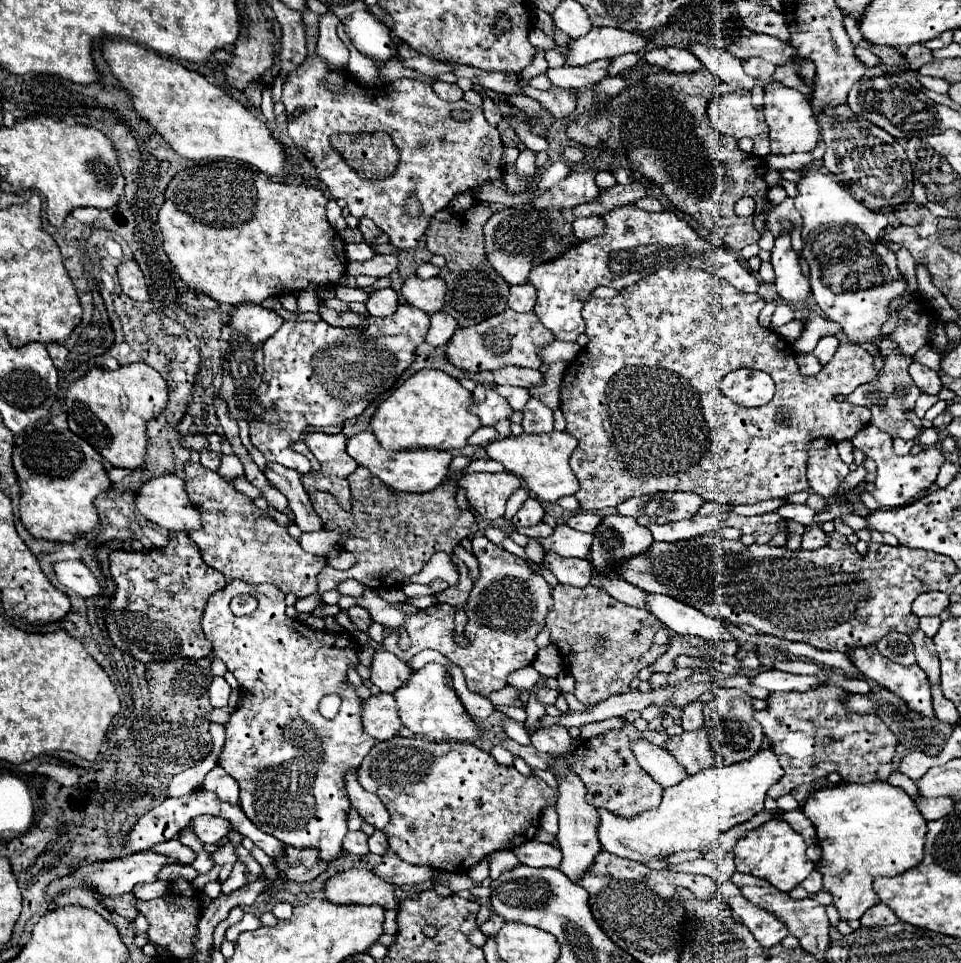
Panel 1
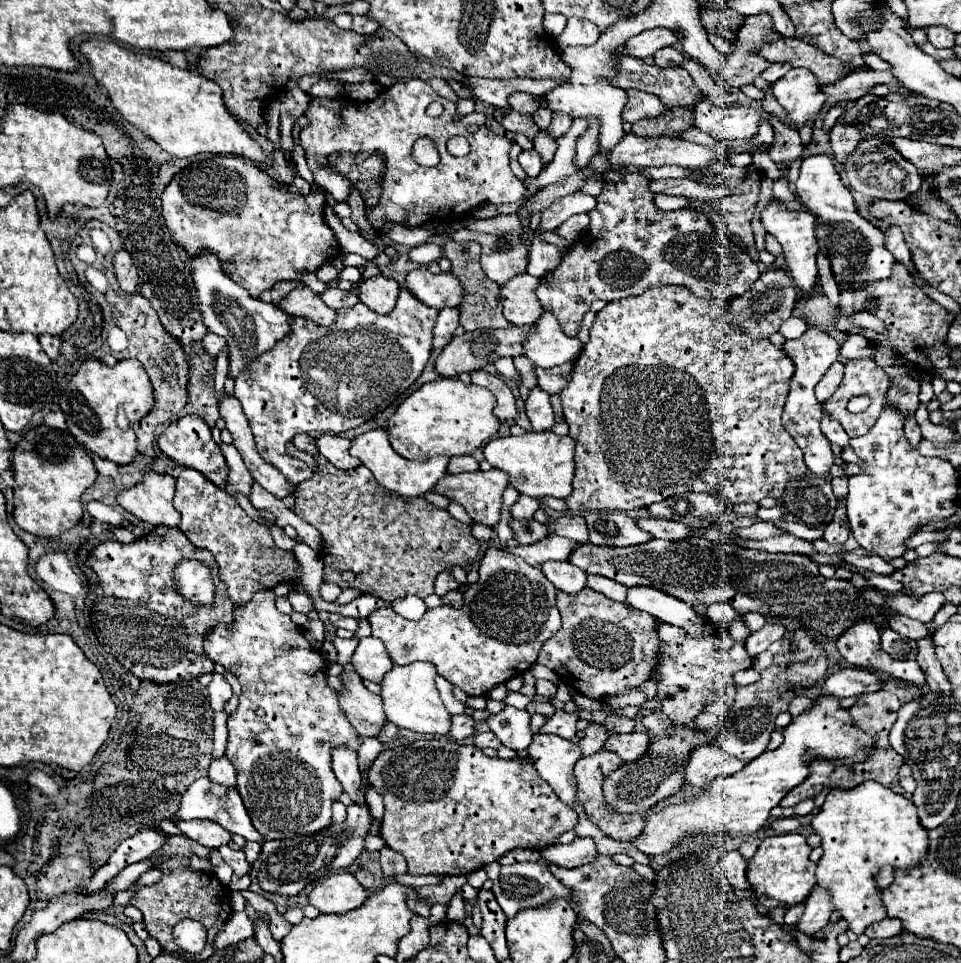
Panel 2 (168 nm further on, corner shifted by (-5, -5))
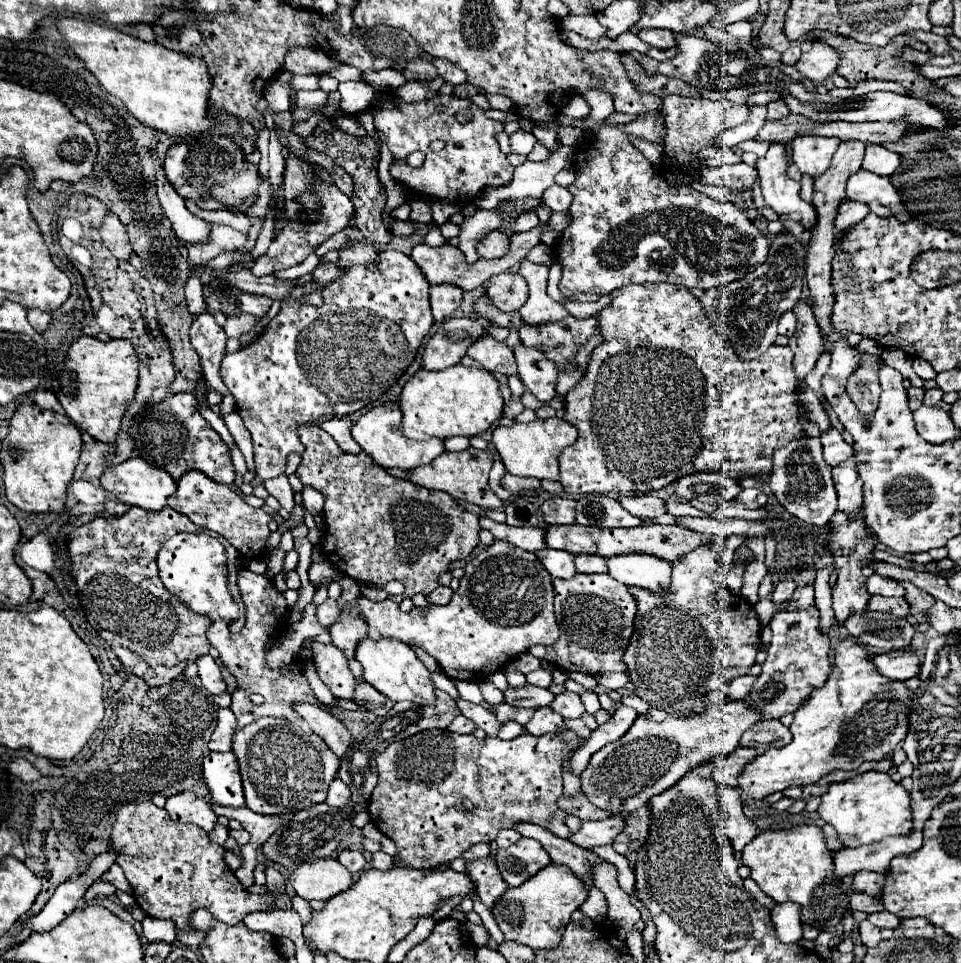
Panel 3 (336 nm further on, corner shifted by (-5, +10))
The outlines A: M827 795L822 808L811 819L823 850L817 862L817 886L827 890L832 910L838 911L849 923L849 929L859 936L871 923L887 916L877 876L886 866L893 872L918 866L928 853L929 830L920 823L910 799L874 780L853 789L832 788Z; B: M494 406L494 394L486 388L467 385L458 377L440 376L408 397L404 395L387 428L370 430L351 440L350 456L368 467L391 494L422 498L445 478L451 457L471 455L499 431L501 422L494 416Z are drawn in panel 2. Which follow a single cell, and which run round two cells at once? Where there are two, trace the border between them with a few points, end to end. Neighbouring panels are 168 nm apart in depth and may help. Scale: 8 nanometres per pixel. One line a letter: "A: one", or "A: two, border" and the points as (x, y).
A: one
B: two, border (385, 428), (389, 444), (406, 459), (423, 460), (438, 454), (443, 454), (449, 458)

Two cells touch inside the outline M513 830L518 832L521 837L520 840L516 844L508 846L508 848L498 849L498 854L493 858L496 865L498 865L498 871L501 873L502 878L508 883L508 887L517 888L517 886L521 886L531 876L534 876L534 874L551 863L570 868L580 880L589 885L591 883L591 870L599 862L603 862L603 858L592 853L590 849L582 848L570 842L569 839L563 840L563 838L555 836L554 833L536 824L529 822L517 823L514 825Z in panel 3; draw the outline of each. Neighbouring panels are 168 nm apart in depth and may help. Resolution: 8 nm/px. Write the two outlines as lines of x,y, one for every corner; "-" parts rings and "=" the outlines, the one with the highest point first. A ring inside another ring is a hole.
517,823
513,830
518,832
520,837
533,838
533,840
540,842
544,851
550,856
551,863
570,868
587,885
591,883
590,872
593,867
599,862
603,862
603,858
592,853
590,849
582,848
570,842
569,839
563,840
536,824
=
521,837
508,848
498,849
493,860
498,865
502,878
511,888
521,886
531,876
551,864
550,856
540,842
528,837

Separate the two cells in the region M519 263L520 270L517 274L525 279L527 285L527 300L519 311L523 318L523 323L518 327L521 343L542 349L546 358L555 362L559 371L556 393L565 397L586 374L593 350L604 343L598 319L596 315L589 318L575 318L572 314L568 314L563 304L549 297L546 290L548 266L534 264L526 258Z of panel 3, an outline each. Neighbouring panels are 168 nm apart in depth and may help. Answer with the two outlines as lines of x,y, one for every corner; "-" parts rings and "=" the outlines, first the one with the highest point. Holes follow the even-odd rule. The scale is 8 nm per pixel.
524,258
520,263
518,275
525,279
527,300
520,308
524,324
546,324
550,321
562,320
568,316
563,304
556,302
547,294
549,267
545,264
534,264
=
572,314
562,320
550,321
546,324
530,325
522,323
518,327
521,343
542,349
548,359
553,360
558,367
559,375
556,383
556,393
565,397
586,374
593,350
604,343
598,326
596,315
589,318
575,318

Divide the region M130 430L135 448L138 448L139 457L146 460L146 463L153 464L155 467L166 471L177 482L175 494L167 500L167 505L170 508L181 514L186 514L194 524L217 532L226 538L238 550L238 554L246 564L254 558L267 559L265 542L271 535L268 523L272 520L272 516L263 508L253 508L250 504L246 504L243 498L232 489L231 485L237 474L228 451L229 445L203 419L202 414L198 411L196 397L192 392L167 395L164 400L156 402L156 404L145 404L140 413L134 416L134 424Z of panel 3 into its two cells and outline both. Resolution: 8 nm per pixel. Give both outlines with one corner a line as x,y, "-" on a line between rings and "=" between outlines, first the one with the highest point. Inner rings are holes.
192,392
167,395
156,404
145,404
140,413
134,416
130,430
139,457
166,471
177,483
186,472
198,471
216,483
233,484
237,474
228,451
229,445
203,419
=
198,471
186,472
178,481
175,494
167,500
167,505
181,514
186,514
194,524
226,538
238,550
246,564
254,558
267,559
265,542
271,535
268,523
272,516
263,508
253,508
246,504
231,486
216,483

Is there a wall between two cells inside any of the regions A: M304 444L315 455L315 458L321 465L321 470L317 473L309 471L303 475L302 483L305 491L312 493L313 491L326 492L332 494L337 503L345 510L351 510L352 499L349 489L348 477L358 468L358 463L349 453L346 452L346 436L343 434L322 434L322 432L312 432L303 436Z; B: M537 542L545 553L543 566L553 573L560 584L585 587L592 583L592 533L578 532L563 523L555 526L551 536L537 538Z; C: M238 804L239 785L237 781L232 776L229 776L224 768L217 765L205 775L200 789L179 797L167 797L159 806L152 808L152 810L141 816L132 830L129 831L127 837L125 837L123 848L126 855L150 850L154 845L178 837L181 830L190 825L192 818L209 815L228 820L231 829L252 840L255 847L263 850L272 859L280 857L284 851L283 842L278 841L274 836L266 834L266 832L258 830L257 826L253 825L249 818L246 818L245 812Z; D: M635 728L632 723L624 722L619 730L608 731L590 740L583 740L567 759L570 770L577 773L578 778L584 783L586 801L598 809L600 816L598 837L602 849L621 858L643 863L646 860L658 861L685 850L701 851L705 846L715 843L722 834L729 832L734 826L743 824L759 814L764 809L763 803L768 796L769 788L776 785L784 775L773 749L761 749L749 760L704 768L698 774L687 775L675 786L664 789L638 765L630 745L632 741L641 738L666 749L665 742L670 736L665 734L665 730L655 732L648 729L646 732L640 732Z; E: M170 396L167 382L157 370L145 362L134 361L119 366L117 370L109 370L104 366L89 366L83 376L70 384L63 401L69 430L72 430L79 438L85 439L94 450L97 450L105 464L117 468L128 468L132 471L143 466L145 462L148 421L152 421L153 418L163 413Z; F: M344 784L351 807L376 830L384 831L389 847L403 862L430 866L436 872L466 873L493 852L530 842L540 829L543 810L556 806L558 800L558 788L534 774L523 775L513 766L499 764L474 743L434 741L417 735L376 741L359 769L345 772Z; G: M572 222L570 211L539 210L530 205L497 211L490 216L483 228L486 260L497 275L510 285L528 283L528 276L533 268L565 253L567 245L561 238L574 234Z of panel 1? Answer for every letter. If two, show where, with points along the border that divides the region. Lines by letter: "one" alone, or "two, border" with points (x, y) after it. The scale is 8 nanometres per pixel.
A: one
B: two, border (545, 553), (552, 551), (564, 556), (589, 559)
C: two, border (201, 788), (213, 792), (221, 800), (237, 805)
D: two, border (663, 788), (661, 799), (655, 807), (632, 817), (623, 817), (603, 808), (598, 809)
E: one
F: two, border (356, 771), (358, 782), (378, 797), (388, 813), (389, 820), (384, 830)
G: one

